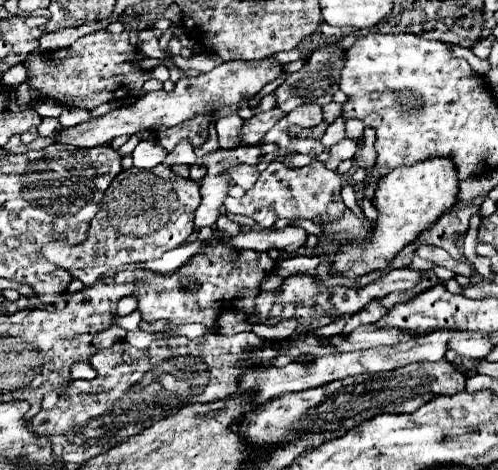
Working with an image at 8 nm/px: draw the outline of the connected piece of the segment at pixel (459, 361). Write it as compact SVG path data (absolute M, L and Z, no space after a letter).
M455 357L451 363L453 363L453 367L457 371L461 371L467 377L471 377L471 375L477 373L477 361L471 359L471 357Z

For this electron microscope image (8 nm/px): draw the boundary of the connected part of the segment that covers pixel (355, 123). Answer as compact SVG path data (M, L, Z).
M348 119L346 121L346 137L356 140L359 145L363 139L364 123L359 119Z

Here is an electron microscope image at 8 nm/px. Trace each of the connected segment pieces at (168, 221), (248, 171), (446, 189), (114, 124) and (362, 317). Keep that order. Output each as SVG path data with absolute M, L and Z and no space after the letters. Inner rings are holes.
M149 171L129 173L121 183L117 183L115 187L109 187L109 191L105 193L105 199L101 203L101 211L95 215L95 219L89 227L89 239L85 243L81 243L77 247L69 247L69 243L47 243L43 247L43 255L51 263L65 267L81 283L93 285L95 281L99 281L107 275L123 271L129 265L153 261L153 259L161 257L165 251L175 249L181 243L185 243L185 239L195 231L193 219L195 219L195 209L199 207L199 201L201 201L199 185L191 179L175 177L175 187L173 187L173 183L169 179L157 177Z
M237 165L237 167L231 167L227 173L229 173L231 179L233 179L239 187L243 187L245 191L249 191L249 189L255 185L257 177L259 177L257 167L249 167L249 165Z
M429 159L425 163L415 163L413 167L393 169L389 175L381 177L373 197L373 207L379 211L373 231L367 235L363 245L343 247L331 263L329 273L341 273L343 277L355 281L371 271L389 267L391 259L395 259L403 247L417 241L423 231L437 223L439 217L457 203L459 181L455 173L453 163L447 159Z
M267 57L263 61L255 61L255 63L227 61L209 73L201 73L197 77L181 77L171 91L165 91L165 89L149 91L147 95L137 99L137 103L133 107L119 107L119 109L109 111L107 115L91 117L89 121L73 125L73 127L57 127L57 131L53 133L53 141L63 143L63 145L91 149L91 147L111 143L119 135L133 135L137 131L151 129L153 125L173 127L173 125L179 125L181 121L197 117L197 115L207 115L213 109L221 109L221 107L229 107L229 105L253 99L265 83L273 81L281 73L283 73L283 69L271 57Z
M371 301L363 311L355 313L353 317L347 319L347 325L345 325L345 333L351 333L353 329L357 329L359 325L367 325L367 323L377 323L383 315L387 313L387 309L379 303L379 301Z

